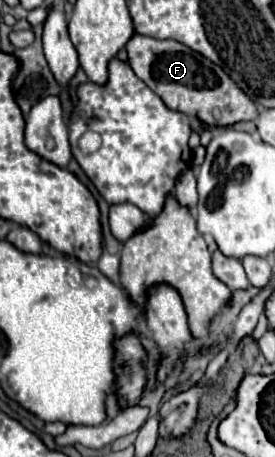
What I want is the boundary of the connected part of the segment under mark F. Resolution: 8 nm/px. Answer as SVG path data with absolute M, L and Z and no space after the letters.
M134 35L128 45L128 61L138 79L142 79L170 109L182 111L186 115L196 115L206 125L228 127L238 121L254 121L256 107L254 103L236 87L236 83L206 57L198 55L190 47L166 39L154 39L144 35Z

